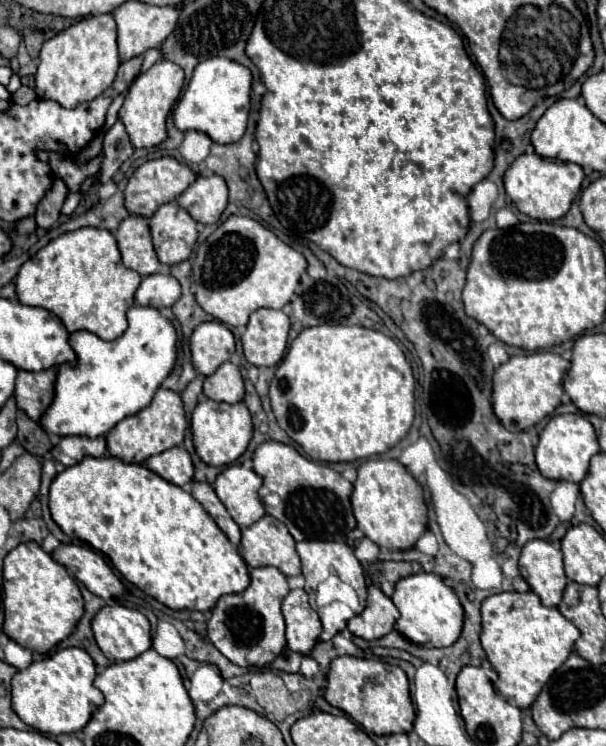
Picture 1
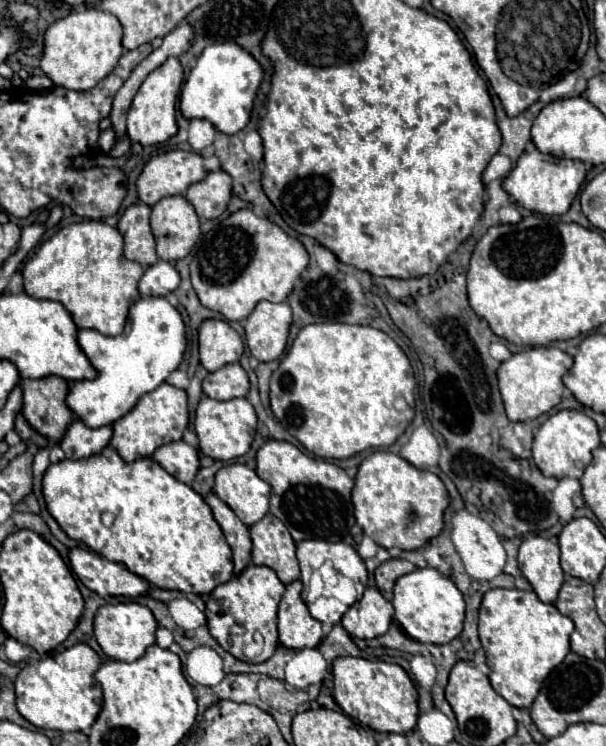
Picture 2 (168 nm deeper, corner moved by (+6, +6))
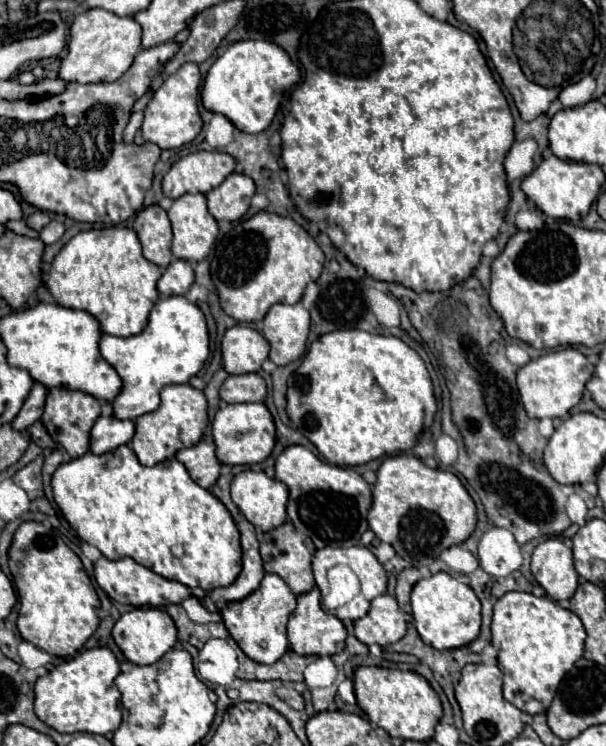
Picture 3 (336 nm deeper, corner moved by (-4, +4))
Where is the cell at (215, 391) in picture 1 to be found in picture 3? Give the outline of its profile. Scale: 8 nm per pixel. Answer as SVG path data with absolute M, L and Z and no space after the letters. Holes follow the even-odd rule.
M259 374L229 376L221 386L221 400L227 404L263 402L265 396L267 396L267 386Z

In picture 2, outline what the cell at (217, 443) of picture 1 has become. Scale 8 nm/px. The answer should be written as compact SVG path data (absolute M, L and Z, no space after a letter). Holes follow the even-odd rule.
M203 396L197 412L195 412L195 432L199 436L199 448L205 456L213 460L231 460L237 456L243 456L255 436L257 428L257 416L253 406L247 402L247 398L233 398L233 400L213 400Z

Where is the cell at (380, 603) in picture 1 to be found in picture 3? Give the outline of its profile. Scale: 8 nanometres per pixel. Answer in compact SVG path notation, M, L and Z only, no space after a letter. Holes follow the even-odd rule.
M383 594L371 602L367 616L355 620L355 636L371 646L387 646L401 640L407 632L407 620L393 596Z

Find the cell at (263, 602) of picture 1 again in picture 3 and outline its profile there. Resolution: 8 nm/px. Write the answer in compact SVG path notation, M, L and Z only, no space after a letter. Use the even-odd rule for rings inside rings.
M265 574L261 586L253 594L249 594L239 602L231 602L227 608L221 610L221 616L233 640L251 660L261 664L273 664L283 656L283 652L289 650L285 628L287 618L293 610L295 610L295 594L291 592L291 588L277 574Z

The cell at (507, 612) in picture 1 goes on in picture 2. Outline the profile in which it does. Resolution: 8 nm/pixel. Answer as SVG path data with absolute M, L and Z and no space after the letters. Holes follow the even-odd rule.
M495 588L489 590L483 596L481 608L479 608L479 638L481 646L487 656L487 666L489 666L489 680L493 690L503 696L511 706L517 708L529 708L547 678L547 674L563 662L563 658L569 654L569 636L575 630L573 622L563 616L553 604L545 604L537 598L533 590L507 590L507 588Z

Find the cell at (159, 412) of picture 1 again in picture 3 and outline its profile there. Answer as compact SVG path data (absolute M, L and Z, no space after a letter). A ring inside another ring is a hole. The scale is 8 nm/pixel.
M189 384L167 386L161 392L161 406L155 412L143 414L135 420L135 436L131 440L131 448L143 466L155 466L167 458L173 458L181 448L197 444L203 438L207 424L207 398L201 390Z

